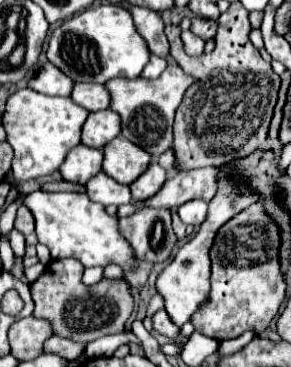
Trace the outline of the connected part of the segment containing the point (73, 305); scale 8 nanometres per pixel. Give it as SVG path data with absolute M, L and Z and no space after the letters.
M72 258L50 262L46 266L46 272L30 284L30 294L36 304L32 316L48 320L52 324L54 336L70 338L82 344L88 344L106 334L122 332L134 308L134 300L126 280L118 282L104 278L102 282L88 288L82 284L82 264Z

